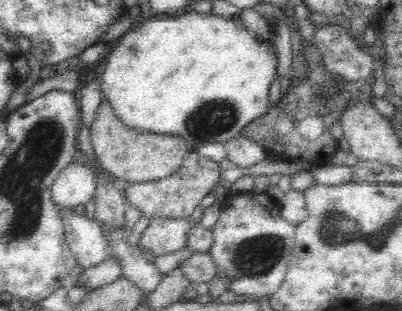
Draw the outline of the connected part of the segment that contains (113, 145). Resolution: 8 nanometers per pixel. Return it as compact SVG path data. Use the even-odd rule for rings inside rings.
M102 100L90 125L90 139L97 163L121 186L159 181L177 173L187 152L191 150L181 136L135 132L123 127L123 122L115 116L107 100Z

